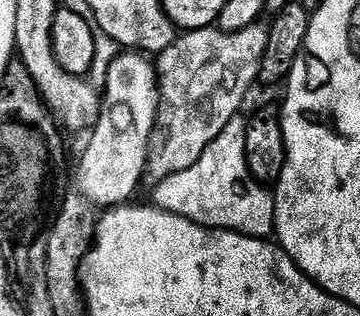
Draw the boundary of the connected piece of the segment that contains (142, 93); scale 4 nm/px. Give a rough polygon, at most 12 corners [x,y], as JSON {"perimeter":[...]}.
{"perimeter":[[121,52],[75,178],[94,207],[142,185],[157,71]]}

